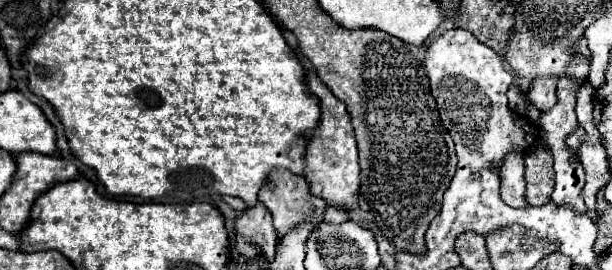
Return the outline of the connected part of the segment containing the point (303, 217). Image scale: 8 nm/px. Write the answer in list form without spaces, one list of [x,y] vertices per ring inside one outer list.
[[[287,169],[271,171],[269,181],[263,185],[263,191],[259,191],[259,201],[273,215],[273,227],[277,231],[277,239],[283,239],[283,235],[287,235],[289,231],[293,231],[295,227],[299,227],[305,221],[313,221],[315,225],[323,223],[323,217],[327,211],[327,203],[323,203],[323,199],[311,195],[311,189],[309,189],[309,183],[305,181],[305,177],[295,175]]]

